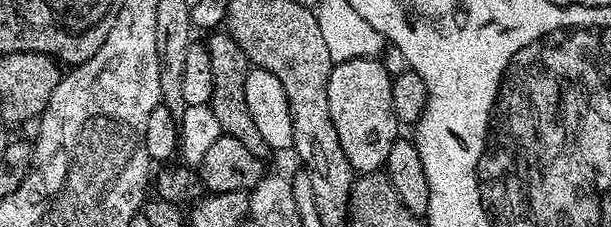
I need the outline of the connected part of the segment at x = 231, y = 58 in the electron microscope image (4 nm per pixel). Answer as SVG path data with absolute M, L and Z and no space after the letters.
M225 30L211 33L209 40L207 39L207 47L211 54L211 82L213 83L213 93L208 105L212 108L222 133L231 138L239 138L239 142L243 142L243 146L247 146L251 154L262 158L268 157L271 149L267 146L267 142L263 142L255 122L251 122L251 110L247 110L247 74L251 67L249 60L235 42L235 38Z

